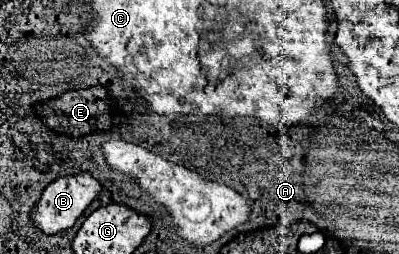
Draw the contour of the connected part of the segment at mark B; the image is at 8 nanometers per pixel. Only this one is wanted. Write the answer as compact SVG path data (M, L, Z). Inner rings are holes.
M81 170L77 174L71 174L71 176L61 176L57 180L53 180L45 190L43 190L43 196L41 200L37 202L31 218L35 222L35 226L39 226L43 232L49 232L49 234L55 234L55 232L61 232L61 230L67 230L75 224L75 220L85 212L85 208L101 194L103 190L103 184L87 170Z

